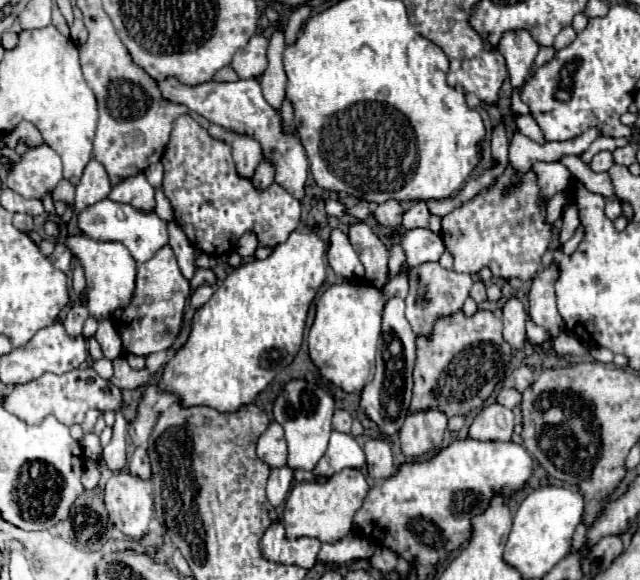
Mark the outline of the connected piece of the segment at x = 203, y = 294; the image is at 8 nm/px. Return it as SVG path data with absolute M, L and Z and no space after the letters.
M204 284L204 286L196 288L196 290L192 292L192 296L190 296L190 308L198 310L200 306L204 306L204 304L208 302L208 298L210 298L212 294L214 294L214 288L212 288L212 286L208 286L208 284Z

